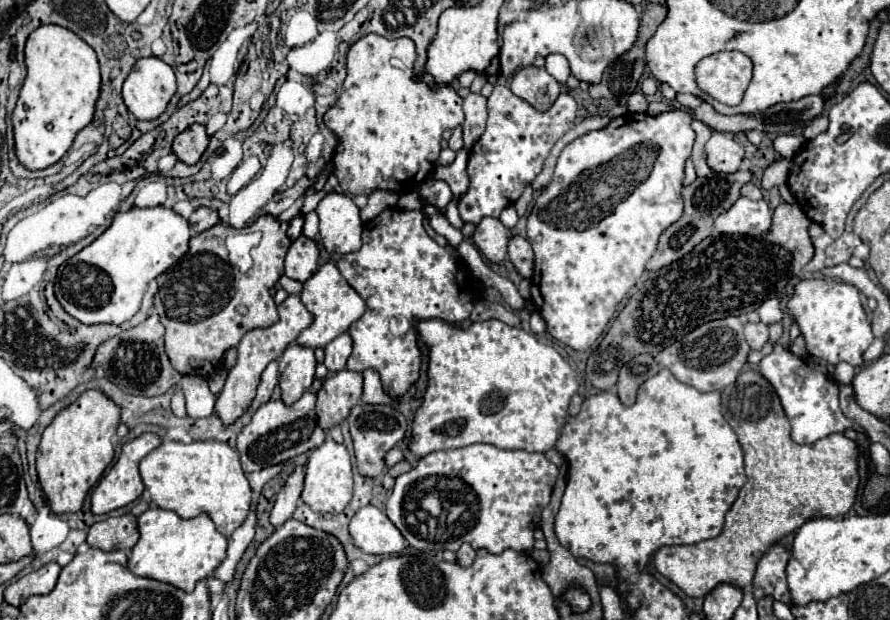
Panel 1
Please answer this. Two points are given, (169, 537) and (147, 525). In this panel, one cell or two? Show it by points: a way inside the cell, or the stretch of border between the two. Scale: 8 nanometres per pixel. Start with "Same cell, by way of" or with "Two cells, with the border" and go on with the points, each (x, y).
Same cell, by way of (153, 539)

